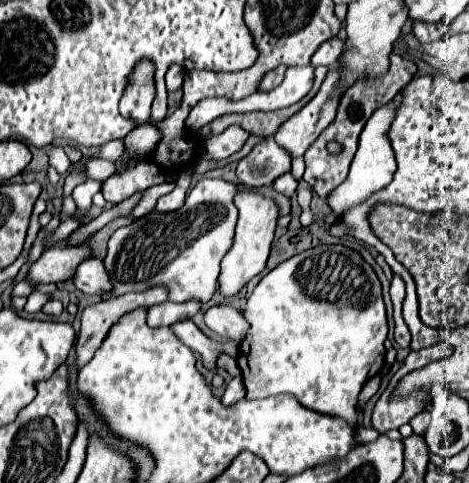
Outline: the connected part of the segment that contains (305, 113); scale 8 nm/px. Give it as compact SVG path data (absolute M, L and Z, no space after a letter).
M330 68L326 80L322 82L318 94L292 118L288 118L274 134L276 144L280 144L292 158L304 156L318 134L334 120L342 88L338 88L338 72Z

